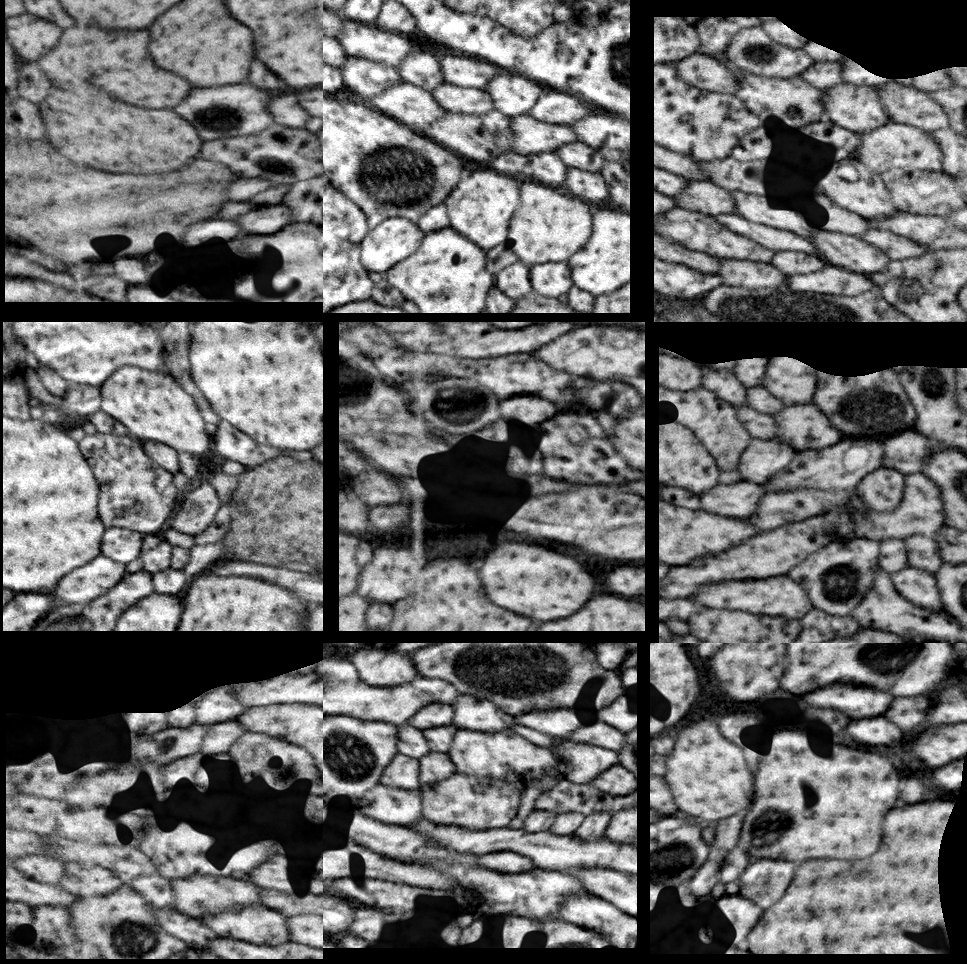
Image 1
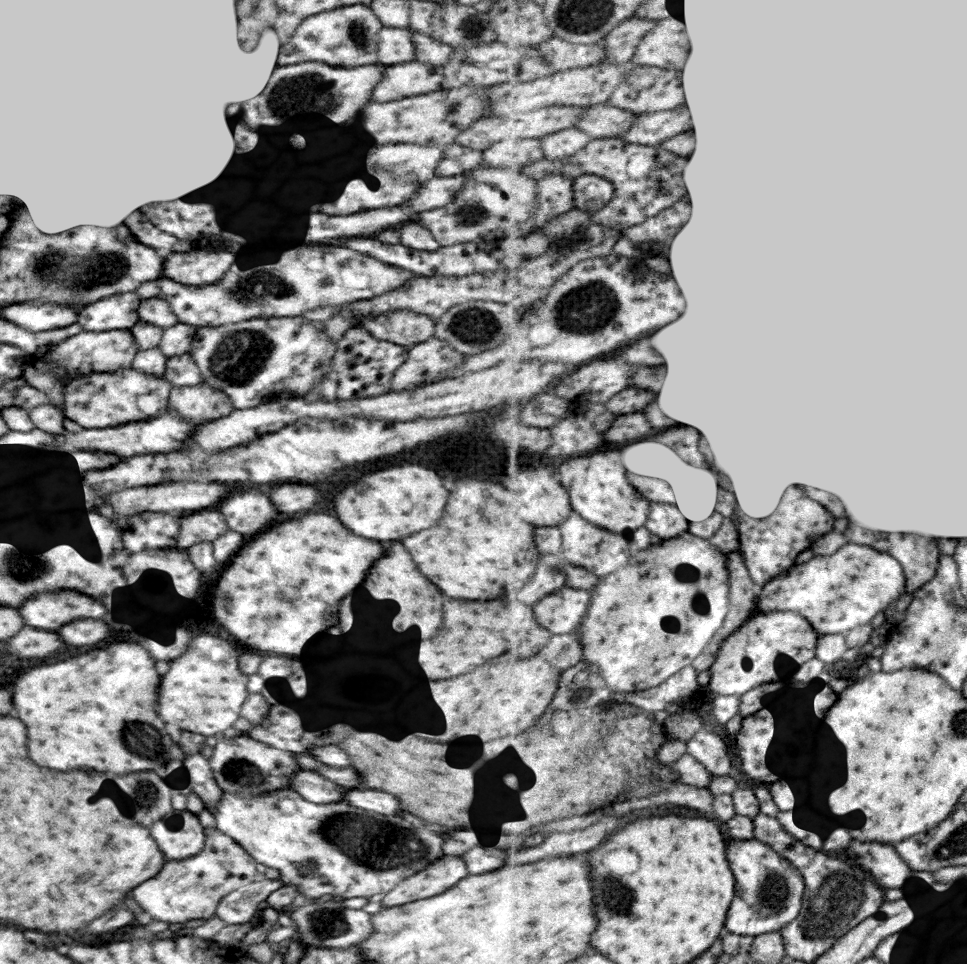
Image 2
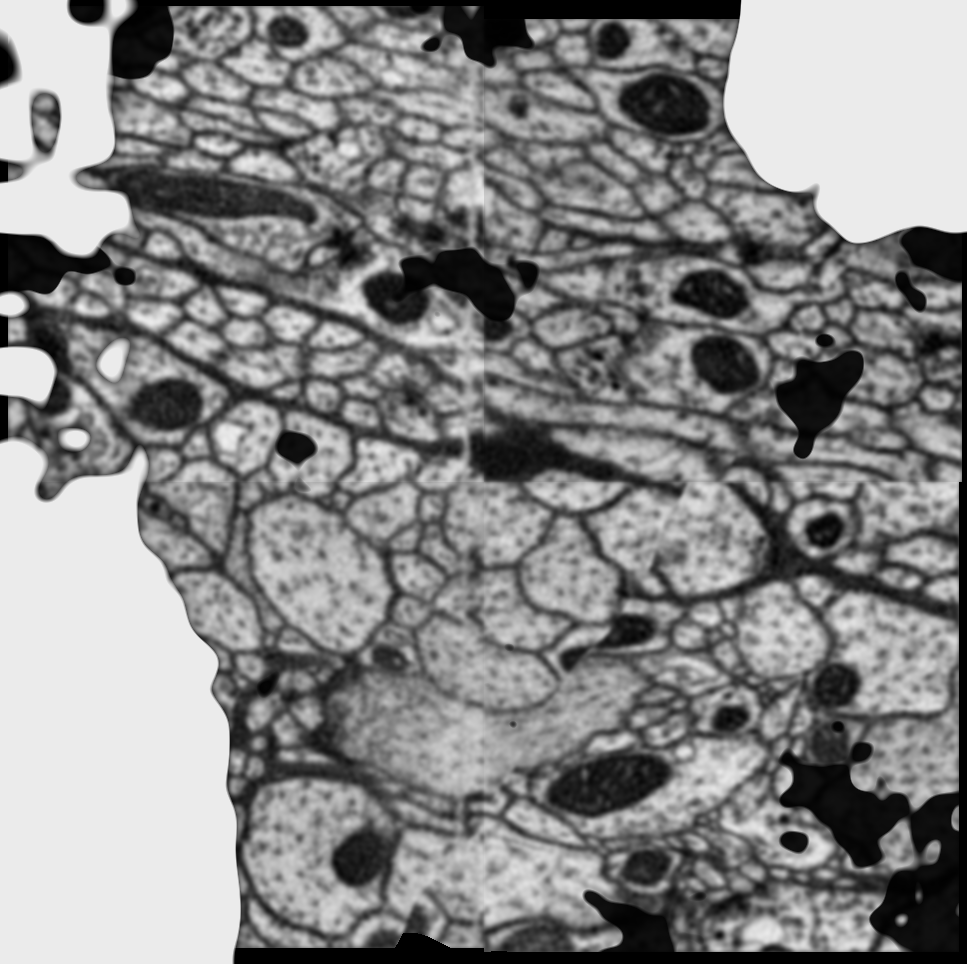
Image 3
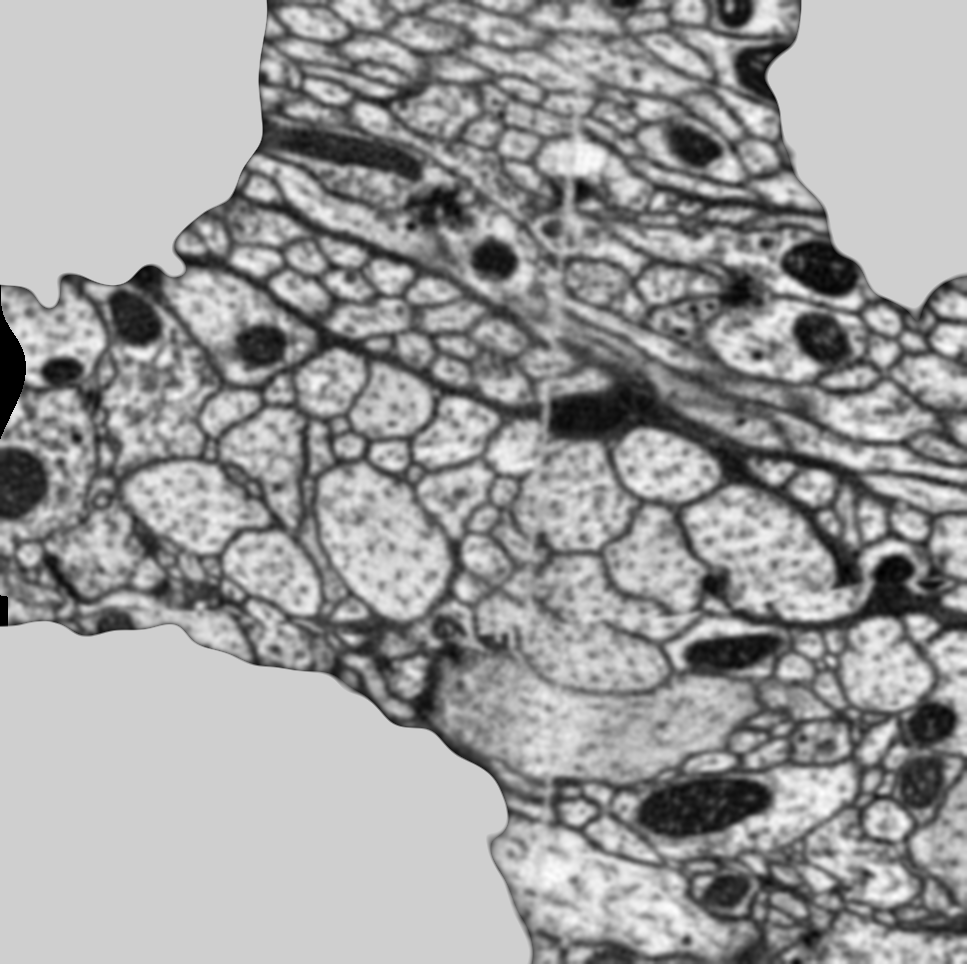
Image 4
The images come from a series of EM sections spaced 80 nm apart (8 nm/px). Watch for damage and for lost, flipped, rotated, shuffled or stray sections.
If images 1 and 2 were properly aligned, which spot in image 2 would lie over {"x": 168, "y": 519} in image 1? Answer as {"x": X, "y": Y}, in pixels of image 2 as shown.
{"x": 745, "y": 766}

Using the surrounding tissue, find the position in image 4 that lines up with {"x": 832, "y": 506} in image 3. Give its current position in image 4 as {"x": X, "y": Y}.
{"x": 899, "y": 548}

